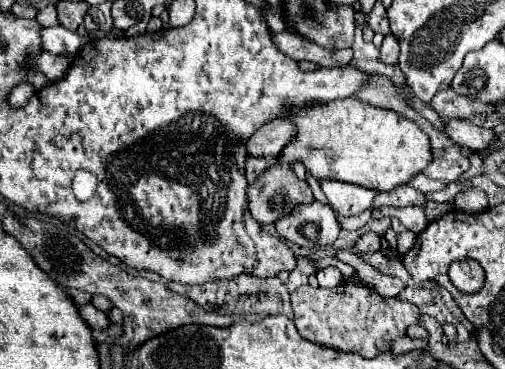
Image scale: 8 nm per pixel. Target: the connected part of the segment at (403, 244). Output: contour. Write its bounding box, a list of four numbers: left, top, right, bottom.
[397,231,416,254]

